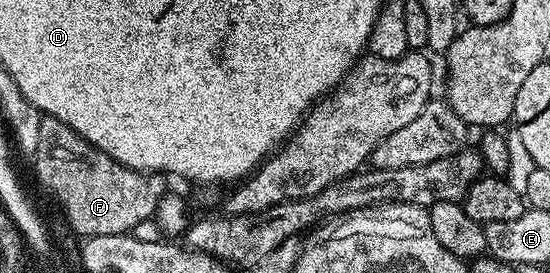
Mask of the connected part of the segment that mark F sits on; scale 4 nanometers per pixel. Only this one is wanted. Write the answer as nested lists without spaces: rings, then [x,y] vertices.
[[[53,117],[40,118],[34,160],[37,179],[56,196],[69,227],[80,239],[131,234],[143,221],[151,222],[155,218],[158,203],[166,193],[160,182],[163,180],[149,179],[137,169],[118,163]]]

